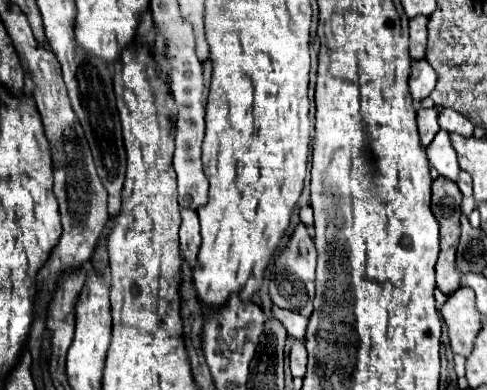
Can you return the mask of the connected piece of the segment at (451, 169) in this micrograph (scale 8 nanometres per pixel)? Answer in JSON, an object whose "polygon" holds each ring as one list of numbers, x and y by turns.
{"polygon":[[440,131,434,141,426,147,426,157,430,161,430,165,444,177,448,177,450,181,456,181,460,167,456,161,456,151,450,143,450,137,446,131]]}

